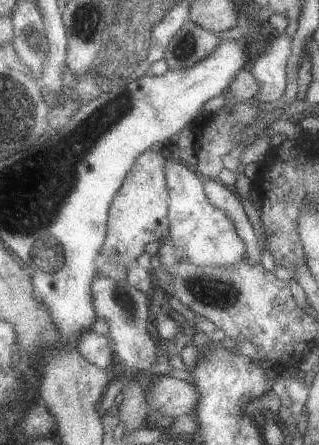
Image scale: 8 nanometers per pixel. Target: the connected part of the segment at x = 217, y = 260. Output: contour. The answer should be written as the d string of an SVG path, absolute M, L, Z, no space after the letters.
M165 158L163 171L169 198L168 238L170 237L174 246L177 262L190 261L199 267L212 265L218 268L235 265L245 254L245 244L237 235L232 221L208 202L203 191L203 181L199 180L180 158L179 161Z

